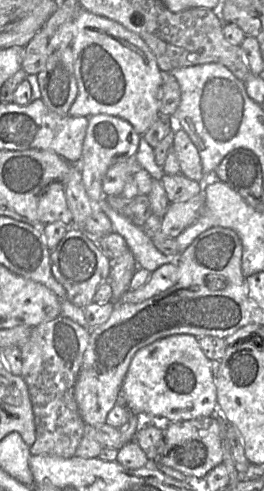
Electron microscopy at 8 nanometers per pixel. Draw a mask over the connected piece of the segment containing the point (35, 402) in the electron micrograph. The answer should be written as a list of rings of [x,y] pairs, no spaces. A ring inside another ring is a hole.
[[[62,315],[32,328],[29,340],[20,348],[21,377],[27,384],[35,417],[36,440],[31,455],[70,458],[84,437],[86,423],[74,397],[74,386],[89,341],[90,330]]]

